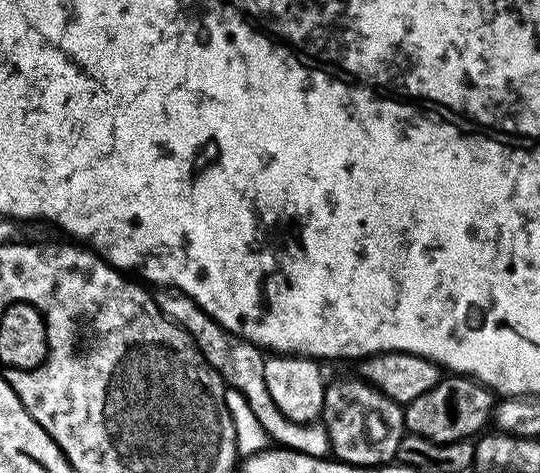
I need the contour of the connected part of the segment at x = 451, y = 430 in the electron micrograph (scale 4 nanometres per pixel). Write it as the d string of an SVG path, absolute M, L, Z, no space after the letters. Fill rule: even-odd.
M451 374L441 378L433 390L428 390L426 394L421 394L421 398L413 398L413 402L406 404L403 409L403 427L410 435L429 438L429 442L448 444L471 440L492 423L496 403L496 393L478 380Z

